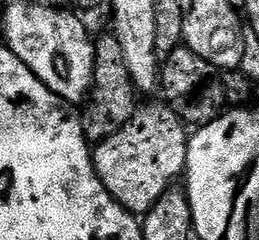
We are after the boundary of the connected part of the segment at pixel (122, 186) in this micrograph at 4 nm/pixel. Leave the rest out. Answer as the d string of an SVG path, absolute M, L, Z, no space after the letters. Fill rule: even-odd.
M167 103L159 104L141 104L126 127L92 149L92 162L106 191L123 209L137 215L148 213L188 168L189 130Z

